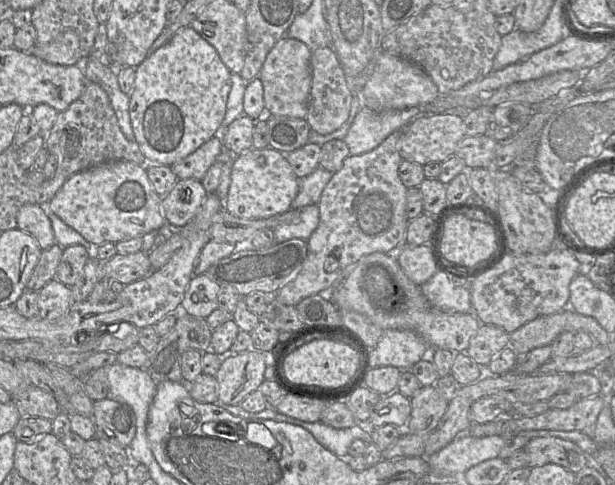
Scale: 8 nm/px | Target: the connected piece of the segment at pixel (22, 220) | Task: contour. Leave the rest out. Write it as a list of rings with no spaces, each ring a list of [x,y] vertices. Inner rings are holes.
[[[23,205],[17,214],[17,228],[32,235],[42,250],[56,243],[52,223],[45,206]]]

